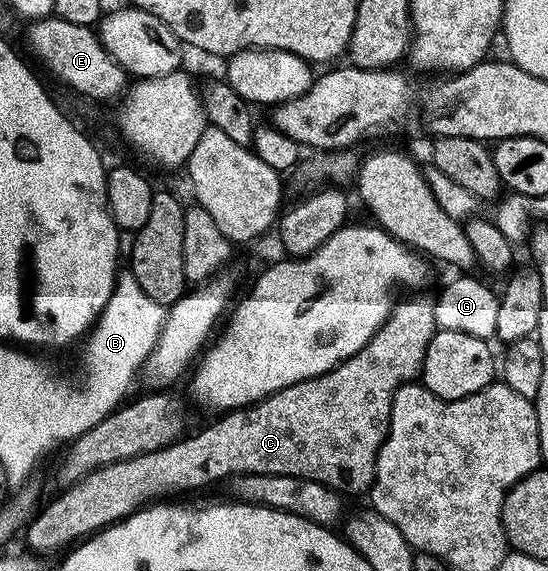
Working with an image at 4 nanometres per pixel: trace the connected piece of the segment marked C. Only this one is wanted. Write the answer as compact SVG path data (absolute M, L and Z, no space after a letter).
M429 298L410 299L407 303L395 302L393 311L372 337L372 341L368 341L364 349L360 349L328 373L277 391L257 405L223 414L215 423L208 424L195 435L187 434L160 450L100 467L61 488L62 491L27 524L24 531L29 545L27 548L35 554L45 555L44 553L50 553L61 545L70 541L77 542L111 523L119 522L151 501L173 496L170 495L172 493L194 491L197 487L206 487L209 483L216 482L217 479L229 480L248 473L304 477L347 496L358 495L361 491L362 494L369 492L374 483L378 451L382 448L382 442L386 440L390 428L394 395L402 384L413 383L421 376L426 350L435 330L434 304Z

